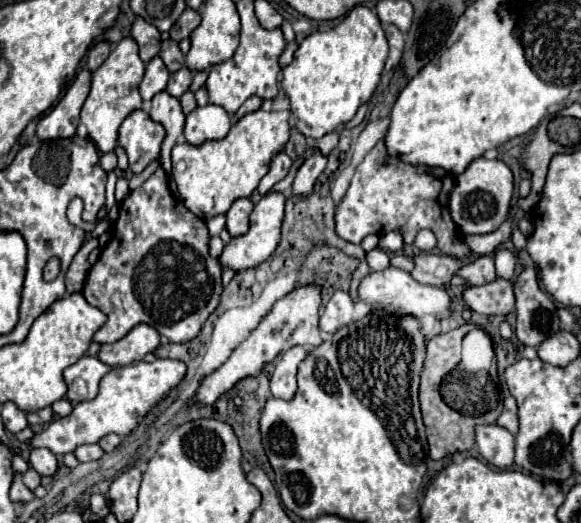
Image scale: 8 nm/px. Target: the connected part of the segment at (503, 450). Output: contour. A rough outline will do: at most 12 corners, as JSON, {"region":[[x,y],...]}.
{"region":[[498,424],[476,426],[476,446],[496,468],[514,464],[514,436]]}

